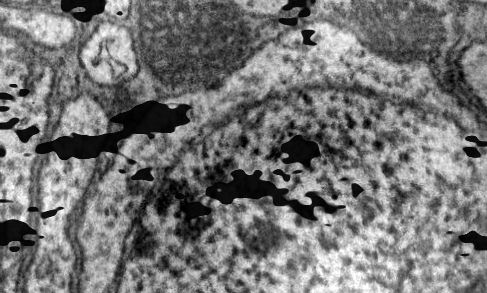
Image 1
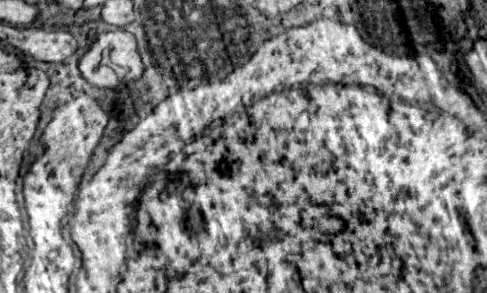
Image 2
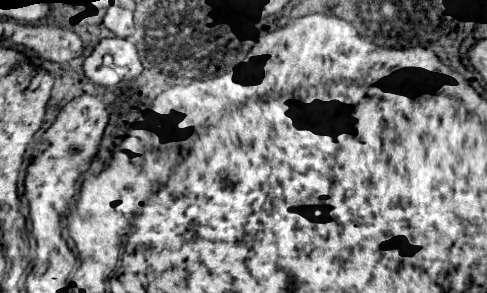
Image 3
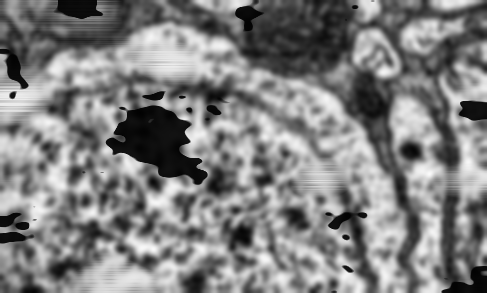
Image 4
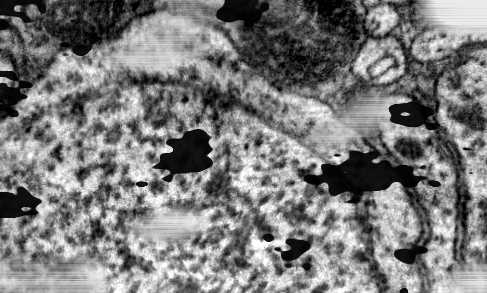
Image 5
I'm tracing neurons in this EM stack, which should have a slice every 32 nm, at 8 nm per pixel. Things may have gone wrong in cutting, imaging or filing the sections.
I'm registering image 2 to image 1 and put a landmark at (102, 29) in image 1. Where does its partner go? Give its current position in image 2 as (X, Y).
(102, 39)

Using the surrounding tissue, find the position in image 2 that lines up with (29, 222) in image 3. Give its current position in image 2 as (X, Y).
(29, 227)

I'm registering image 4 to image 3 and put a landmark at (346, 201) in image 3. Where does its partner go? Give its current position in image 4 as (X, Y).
(140, 206)

